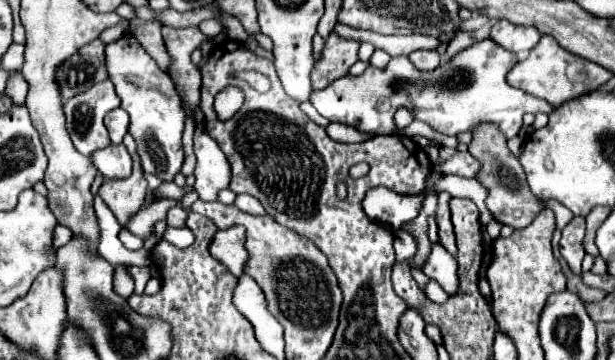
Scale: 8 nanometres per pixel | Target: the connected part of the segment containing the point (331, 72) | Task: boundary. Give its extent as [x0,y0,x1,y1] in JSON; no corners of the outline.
[312,31,358,89]

